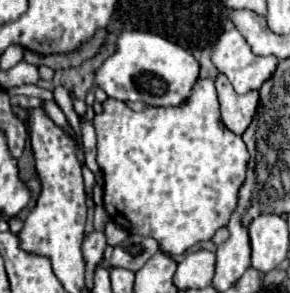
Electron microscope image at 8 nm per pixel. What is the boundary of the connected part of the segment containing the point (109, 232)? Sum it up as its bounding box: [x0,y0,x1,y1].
[104,221,129,247]

